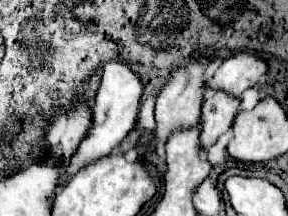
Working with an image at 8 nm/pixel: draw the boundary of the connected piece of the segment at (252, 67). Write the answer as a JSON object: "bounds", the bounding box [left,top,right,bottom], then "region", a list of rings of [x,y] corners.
{"bounds":[205,53,267,97],"region":[[[237,53],[225,59],[211,79],[205,81],[207,91],[223,91],[239,97],[245,89],[255,87],[259,77],[267,71],[267,63],[253,53]]]}

